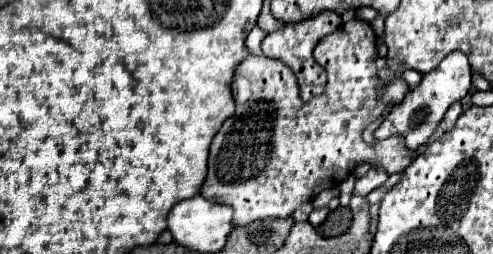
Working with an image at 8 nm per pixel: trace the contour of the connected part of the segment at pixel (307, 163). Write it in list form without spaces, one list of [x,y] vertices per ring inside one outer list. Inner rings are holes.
[[[351,20],[333,34],[325,36],[315,46],[313,58],[327,72],[327,86],[319,100],[309,102],[303,102],[299,98],[297,78],[283,62],[265,56],[247,56],[235,68],[233,76],[233,98],[237,104],[237,112],[233,118],[225,120],[225,124],[213,138],[209,152],[209,172],[201,188],[201,196],[211,202],[229,204],[235,210],[235,226],[245,226],[261,218],[291,216],[301,204],[311,202],[321,190],[337,188],[361,162],[383,166],[389,174],[405,170],[413,162],[415,154],[403,146],[403,138],[393,136],[383,142],[375,142],[375,148],[367,146],[361,138],[363,130],[371,122],[379,120],[391,102],[401,102],[407,92],[407,84],[403,80],[395,80],[385,84],[385,98],[377,98],[375,52],[375,32],[363,20]]]

